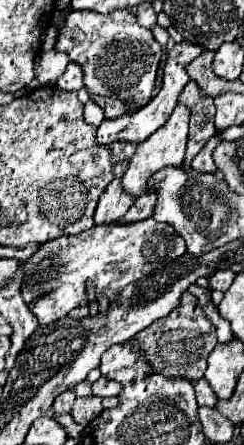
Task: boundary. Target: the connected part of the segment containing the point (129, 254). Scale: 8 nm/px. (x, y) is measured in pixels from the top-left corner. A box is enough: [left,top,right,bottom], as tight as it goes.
[23,218,185,324]

